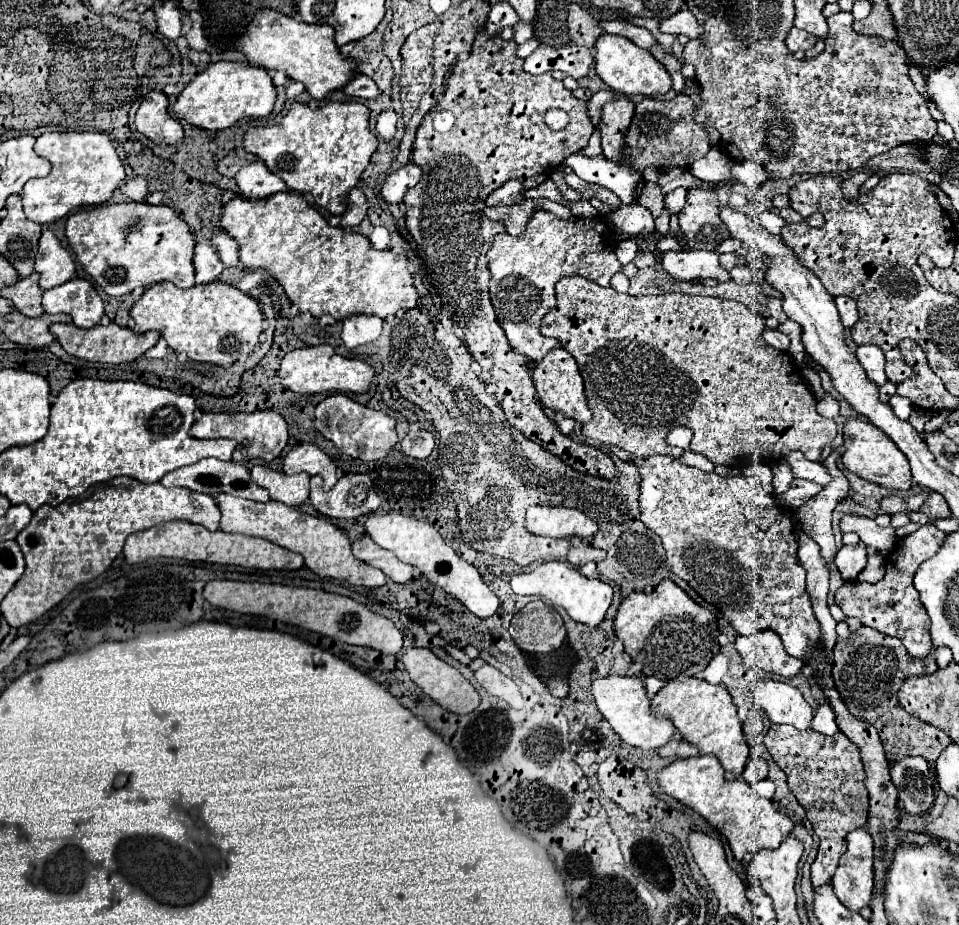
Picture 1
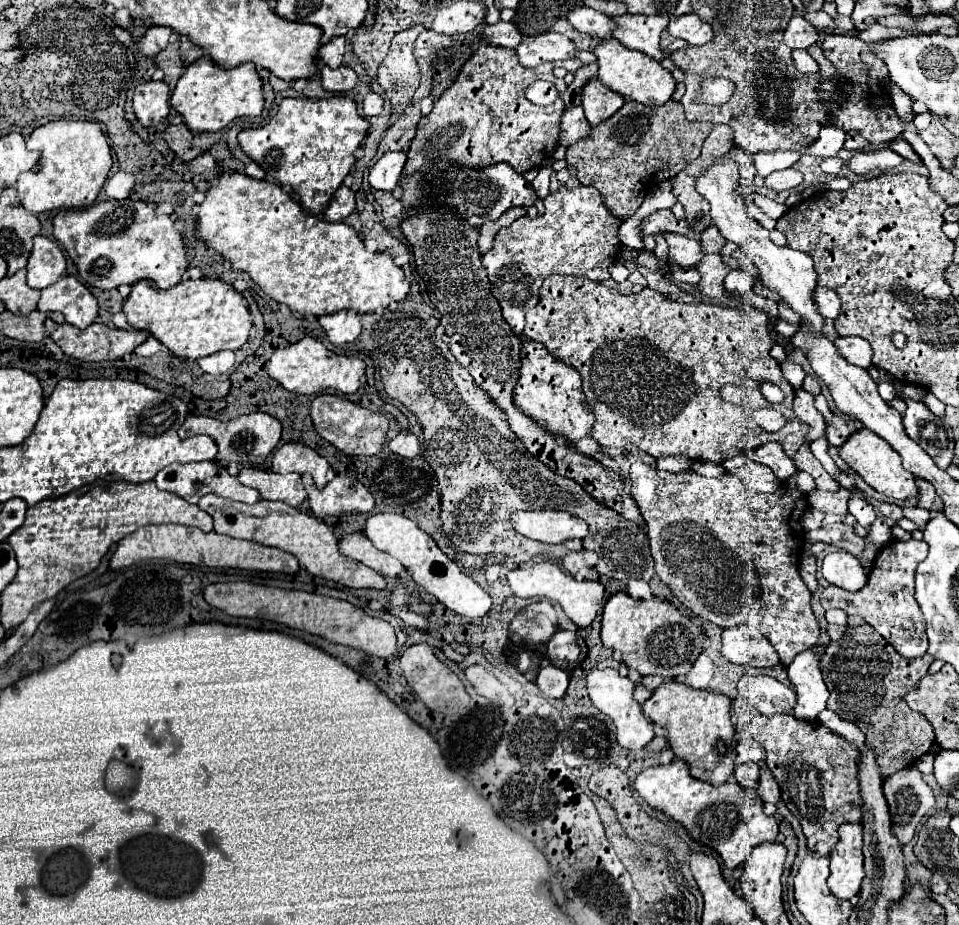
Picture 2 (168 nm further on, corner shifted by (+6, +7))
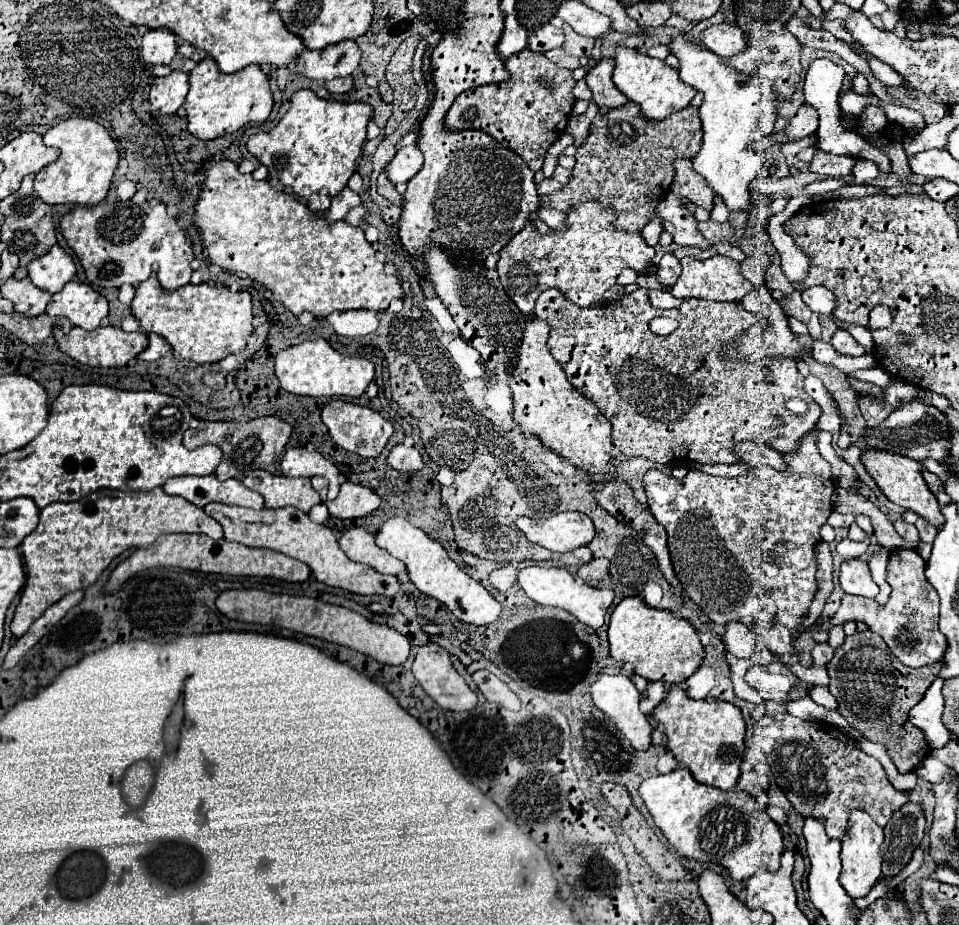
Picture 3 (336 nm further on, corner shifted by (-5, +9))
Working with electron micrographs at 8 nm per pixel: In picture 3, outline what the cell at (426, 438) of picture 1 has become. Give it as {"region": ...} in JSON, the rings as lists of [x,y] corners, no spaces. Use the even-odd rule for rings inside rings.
{"region":[[[401,443],[401,445],[395,445],[395,447],[391,449],[387,461],[389,461],[389,465],[391,465],[393,469],[399,469],[399,471],[405,471],[405,473],[409,473],[409,471],[419,471],[419,469],[423,467],[421,453],[419,453],[419,449],[417,449],[415,445],[411,445],[411,447],[407,447],[407,445],[403,445],[403,443]]]}

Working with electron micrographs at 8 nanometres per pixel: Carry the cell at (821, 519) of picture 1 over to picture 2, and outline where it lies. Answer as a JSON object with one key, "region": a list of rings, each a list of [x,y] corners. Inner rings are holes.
{"region":[[[816,395],[816,409],[824,415],[824,421],[826,421],[826,439],[830,441],[830,445],[842,445],[852,433],[864,429],[864,425],[860,421],[844,421],[840,417],[836,417],[830,409],[828,409],[828,403],[822,395]]]}

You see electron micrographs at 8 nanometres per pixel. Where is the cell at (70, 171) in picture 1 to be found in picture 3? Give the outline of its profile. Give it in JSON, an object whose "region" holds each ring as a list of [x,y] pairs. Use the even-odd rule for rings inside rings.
{"region":[[[71,117],[63,119],[43,135],[43,143],[61,151],[59,159],[35,175],[35,193],[49,205],[97,205],[107,197],[113,173],[119,163],[119,151],[109,131],[97,121]]]}

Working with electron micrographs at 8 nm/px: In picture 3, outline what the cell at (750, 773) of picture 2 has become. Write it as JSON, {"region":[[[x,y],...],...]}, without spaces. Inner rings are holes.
{"region":[[[745,771],[741,773],[737,787],[751,793],[761,805],[767,805],[767,787],[769,787],[767,775],[759,775],[757,771]]]}

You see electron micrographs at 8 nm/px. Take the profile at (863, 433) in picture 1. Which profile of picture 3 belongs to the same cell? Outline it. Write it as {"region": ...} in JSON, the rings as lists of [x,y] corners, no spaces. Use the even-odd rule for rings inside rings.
{"region":[[[865,449],[861,453],[861,463],[865,465],[867,473],[875,479],[875,483],[879,485],[879,489],[885,493],[885,497],[905,509],[915,511],[917,515],[925,517],[929,523],[933,523],[935,527],[939,527],[943,523],[943,515],[939,511],[939,503],[935,499],[935,495],[931,495],[923,475],[921,475],[921,465],[905,455],[897,455],[897,453],[889,453],[889,451],[875,451],[875,449]]]}

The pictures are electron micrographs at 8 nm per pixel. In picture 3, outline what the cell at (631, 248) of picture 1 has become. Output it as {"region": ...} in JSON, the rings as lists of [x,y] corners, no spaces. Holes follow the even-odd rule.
{"region":[[[655,213],[655,215],[653,215],[653,219],[651,219],[651,221],[649,221],[649,223],[643,227],[643,231],[641,231],[641,235],[643,235],[645,243],[647,243],[647,245],[651,245],[651,247],[655,247],[655,245],[659,243],[661,229],[663,229],[661,217]]]}

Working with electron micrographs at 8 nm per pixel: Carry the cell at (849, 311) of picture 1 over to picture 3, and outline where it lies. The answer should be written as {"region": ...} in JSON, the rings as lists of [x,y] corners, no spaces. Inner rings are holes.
{"region":[[[813,285],[813,287],[807,287],[803,293],[805,293],[803,301],[811,311],[821,313],[821,315],[833,315],[833,311],[835,311],[835,295],[827,287]]]}

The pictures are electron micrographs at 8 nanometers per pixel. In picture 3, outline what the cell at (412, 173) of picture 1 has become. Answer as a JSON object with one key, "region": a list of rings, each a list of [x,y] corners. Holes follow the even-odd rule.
{"region":[[[417,145],[401,147],[397,155],[391,159],[391,163],[385,167],[385,175],[393,185],[403,187],[421,169],[421,163],[423,155]]]}

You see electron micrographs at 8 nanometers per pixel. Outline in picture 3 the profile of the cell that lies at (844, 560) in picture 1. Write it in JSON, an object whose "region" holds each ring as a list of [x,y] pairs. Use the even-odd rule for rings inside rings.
{"region":[[[845,559],[839,571],[839,583],[845,593],[861,597],[877,597],[879,587],[863,559]]]}

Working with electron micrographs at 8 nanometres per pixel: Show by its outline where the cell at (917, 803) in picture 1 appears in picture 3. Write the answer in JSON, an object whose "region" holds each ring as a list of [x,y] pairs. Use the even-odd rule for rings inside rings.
{"region":[[[907,801],[901,809],[893,811],[885,825],[885,843],[881,847],[883,873],[881,877],[897,875],[919,847],[925,833],[925,815],[919,803]]]}

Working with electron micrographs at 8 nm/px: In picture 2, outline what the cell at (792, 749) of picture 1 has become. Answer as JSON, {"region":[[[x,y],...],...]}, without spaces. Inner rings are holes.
{"region":[[[758,715],[750,721],[748,731],[762,743],[766,765],[780,785],[784,803],[788,809],[798,809],[798,821],[808,839],[808,847],[814,853],[828,855],[838,841],[838,825],[862,821],[858,749],[818,721],[802,721],[794,715]]]}

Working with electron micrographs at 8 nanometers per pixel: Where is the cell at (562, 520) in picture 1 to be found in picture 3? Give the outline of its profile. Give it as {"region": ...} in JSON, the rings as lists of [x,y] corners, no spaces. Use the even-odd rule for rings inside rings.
{"region":[[[577,511],[551,515],[547,519],[519,517],[517,527],[527,535],[531,543],[557,553],[573,551],[575,547],[587,545],[595,537],[593,521],[585,513]]]}

